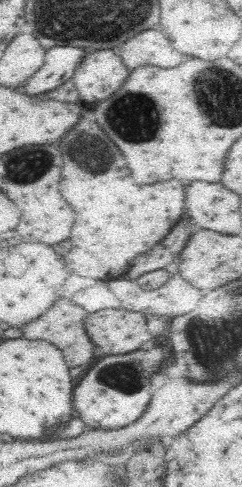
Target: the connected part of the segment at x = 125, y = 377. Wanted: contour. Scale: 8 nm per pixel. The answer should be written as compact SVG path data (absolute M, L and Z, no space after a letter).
M150 348L150 350L134 350L124 356L106 356L102 358L74 388L74 427L101 428L116 430L138 420L152 396L150 376L159 372L168 348Z

